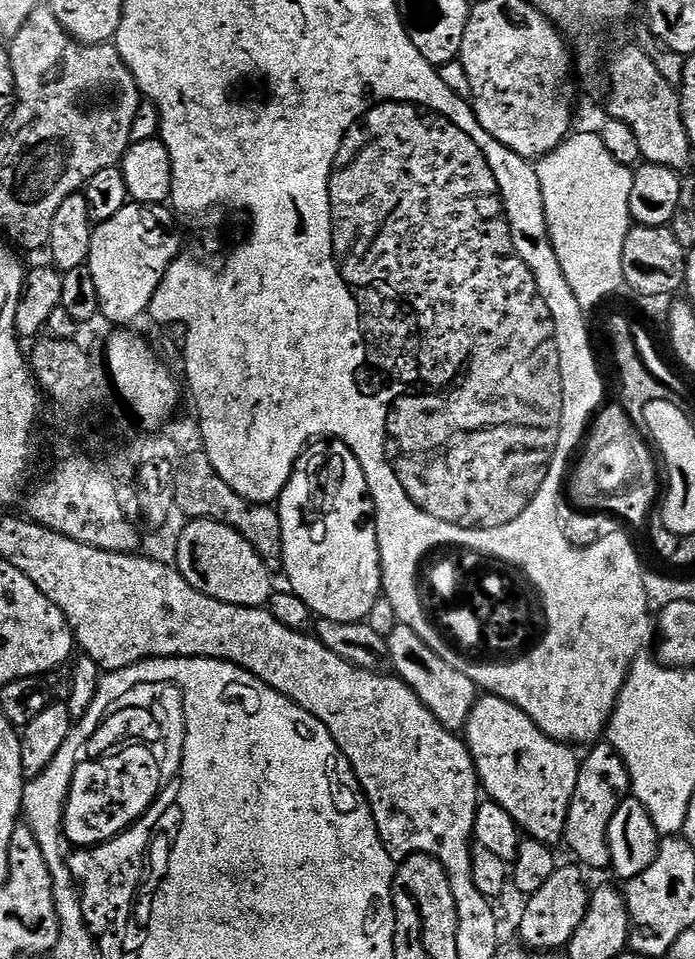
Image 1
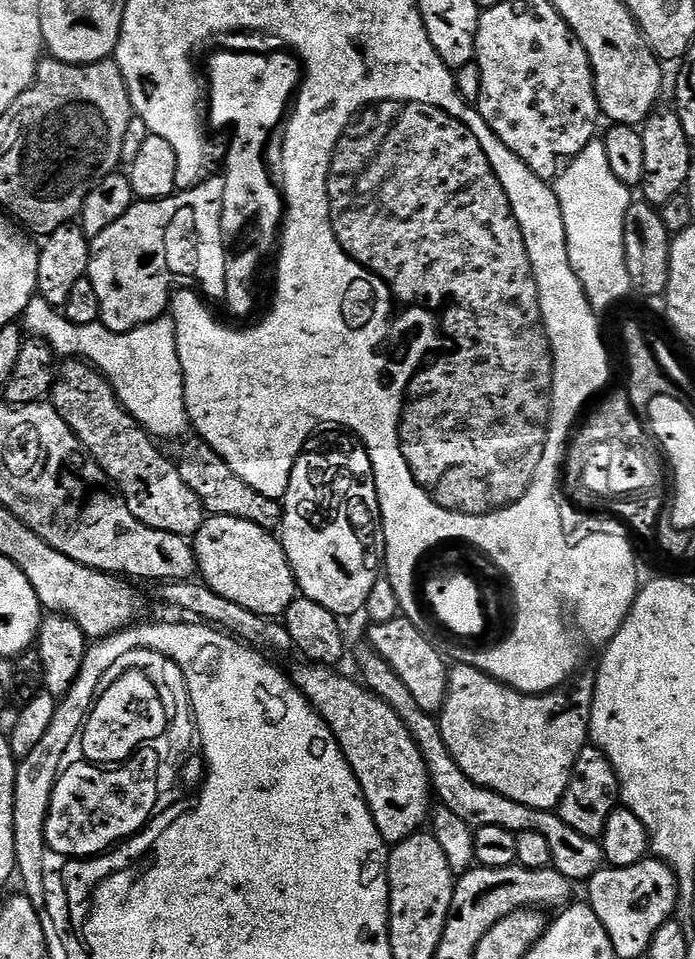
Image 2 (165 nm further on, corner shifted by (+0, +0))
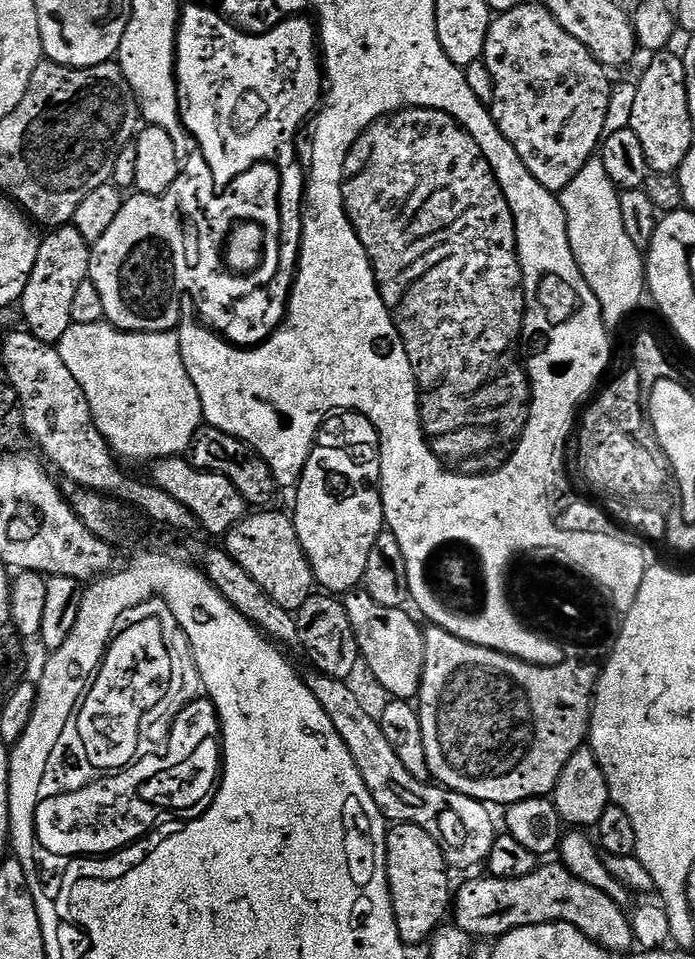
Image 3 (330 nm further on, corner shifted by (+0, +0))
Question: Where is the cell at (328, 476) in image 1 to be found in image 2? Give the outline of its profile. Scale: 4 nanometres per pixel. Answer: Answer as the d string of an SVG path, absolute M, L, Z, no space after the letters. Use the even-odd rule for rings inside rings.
M336 430L329 432L332 433L325 440L313 439L310 447L296 459L292 476L288 480L288 491L282 501L284 520L278 529L278 539L286 550L286 558L302 596L312 599L338 617L352 615L354 611L368 607L378 572L375 562L368 560L368 540L356 529L352 516L375 517L378 505L373 495L376 491L374 474L364 445L351 434L341 434Z

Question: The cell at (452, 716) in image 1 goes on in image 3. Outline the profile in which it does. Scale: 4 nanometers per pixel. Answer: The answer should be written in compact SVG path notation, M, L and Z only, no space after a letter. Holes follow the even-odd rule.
M353 590L342 601L360 648L360 660L378 678L391 699L415 701L420 695L425 654L424 628L416 625L417 617L404 608L381 606L365 590Z

